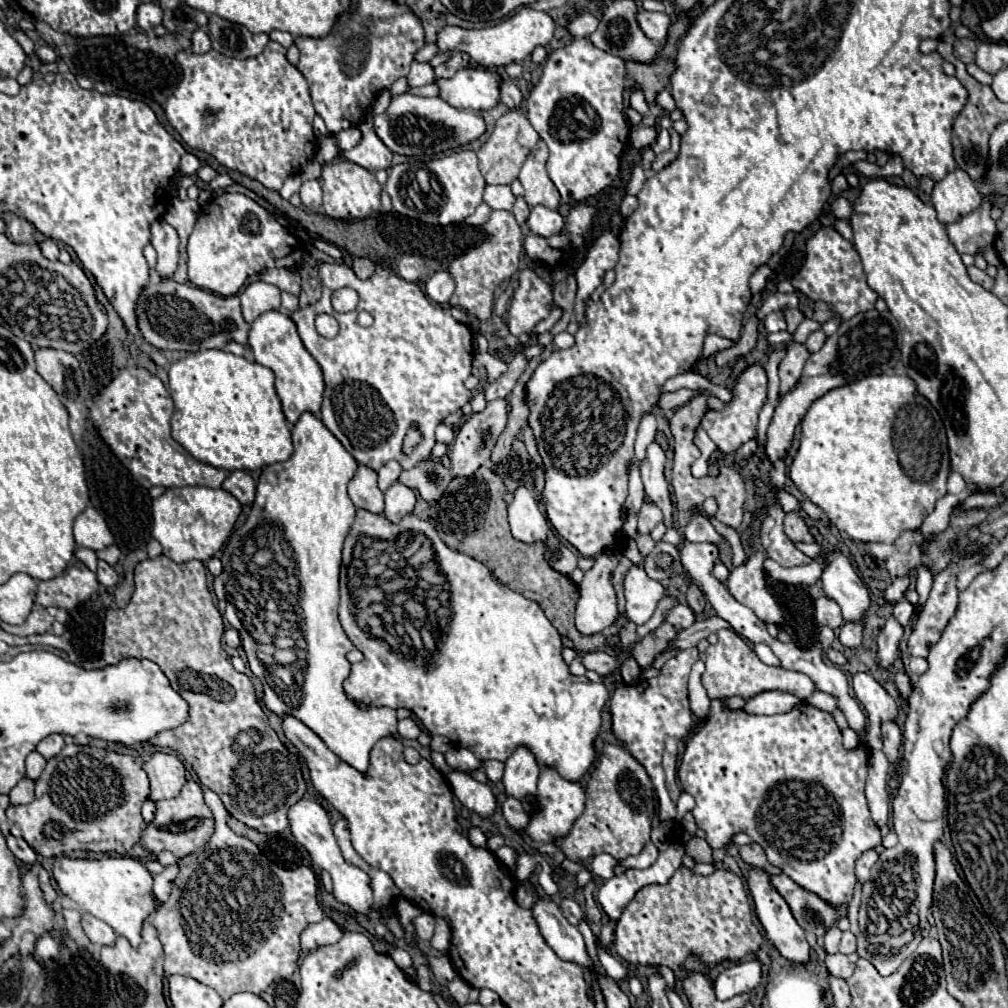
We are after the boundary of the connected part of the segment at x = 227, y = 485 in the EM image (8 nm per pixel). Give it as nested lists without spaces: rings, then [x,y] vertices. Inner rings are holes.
[[[235,470],[231,472],[231,476],[223,482],[223,490],[227,490],[229,494],[233,494],[241,506],[251,506],[253,504],[253,498],[255,498],[255,480],[243,472],[243,470]]]

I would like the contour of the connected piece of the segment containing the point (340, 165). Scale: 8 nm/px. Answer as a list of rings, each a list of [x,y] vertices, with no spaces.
[[[333,160],[325,162],[321,168],[321,182],[323,182],[323,210],[331,218],[351,220],[351,218],[369,218],[375,216],[381,208],[381,184],[375,180],[375,174],[367,172],[365,168],[347,162],[347,160]]]

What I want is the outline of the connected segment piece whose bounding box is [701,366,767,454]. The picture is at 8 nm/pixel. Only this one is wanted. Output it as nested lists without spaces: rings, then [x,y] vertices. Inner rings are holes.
[[[749,366],[739,378],[737,386],[733,388],[733,400],[723,410],[709,410],[703,420],[701,428],[709,434],[709,438],[717,444],[717,448],[723,454],[731,454],[739,450],[747,440],[753,438],[757,432],[757,414],[765,402],[767,396],[767,376],[761,366]]]

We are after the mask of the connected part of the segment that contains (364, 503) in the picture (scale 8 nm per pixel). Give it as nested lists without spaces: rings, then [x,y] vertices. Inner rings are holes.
[[[359,466],[349,482],[349,498],[357,508],[369,512],[383,512],[383,492],[377,486],[377,472],[367,466]]]

